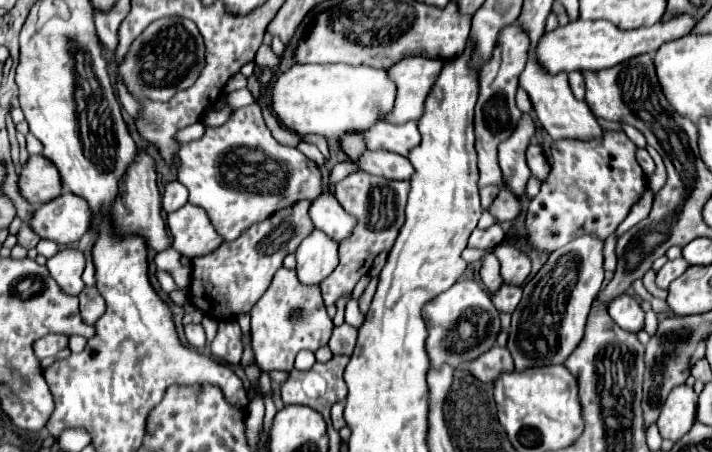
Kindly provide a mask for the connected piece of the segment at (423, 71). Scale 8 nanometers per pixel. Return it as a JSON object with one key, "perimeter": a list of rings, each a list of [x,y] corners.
{"perimeter":[[[408,56],[388,68],[388,76],[396,82],[396,102],[390,114],[380,120],[392,124],[404,124],[408,120],[418,120],[424,110],[424,98],[428,96],[432,84],[442,70],[442,60]]]}

